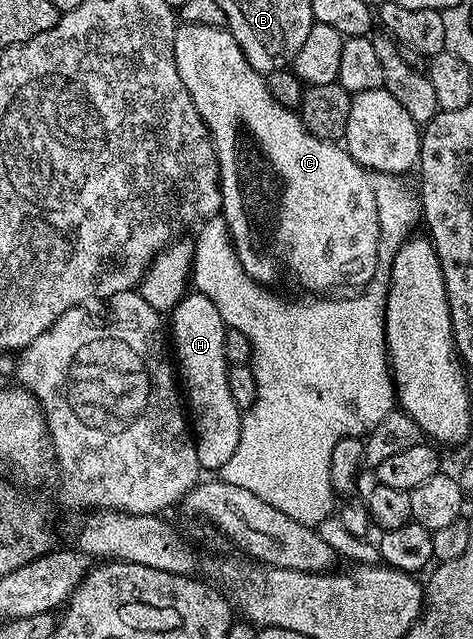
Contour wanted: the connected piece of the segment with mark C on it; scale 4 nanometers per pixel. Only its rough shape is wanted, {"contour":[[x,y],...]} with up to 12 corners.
{"contour":[[179,23],[237,257],[363,287],[372,176],[269,93],[226,27]]}

